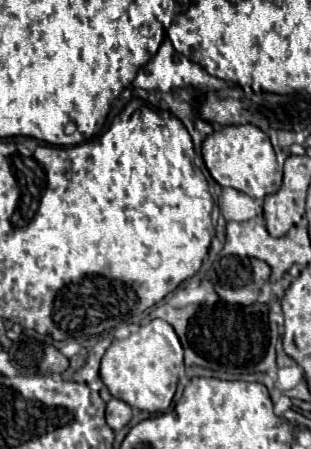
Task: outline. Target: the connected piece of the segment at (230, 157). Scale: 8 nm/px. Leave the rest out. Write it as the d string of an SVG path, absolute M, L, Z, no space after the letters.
M229 125L229 127L221 127L215 133L211 133L205 141L203 141L203 161L207 165L207 171L211 173L211 177L221 185L221 187L233 187L253 199L263 199L265 195L277 193L281 187L283 172L280 169L278 161L275 161L275 151L271 147L269 137L255 125Z

